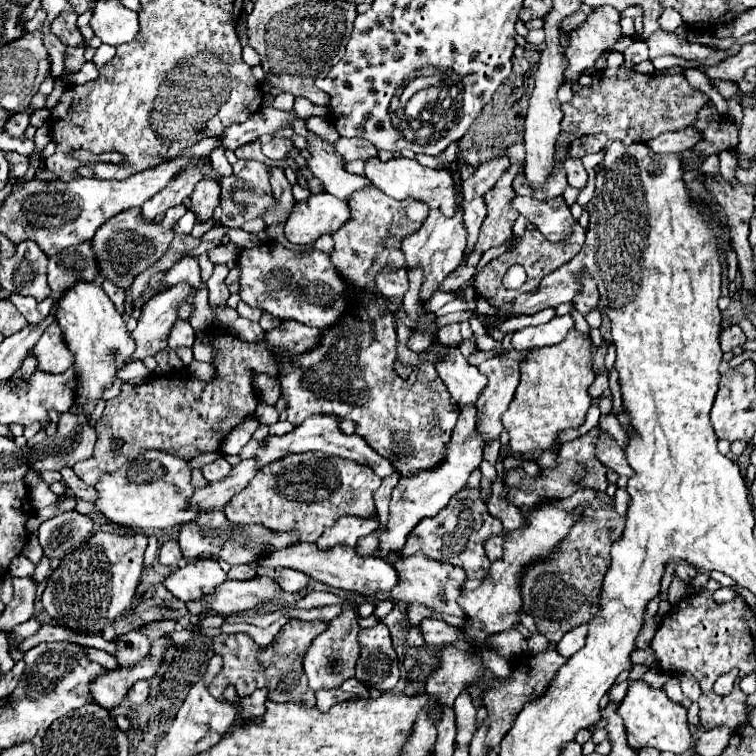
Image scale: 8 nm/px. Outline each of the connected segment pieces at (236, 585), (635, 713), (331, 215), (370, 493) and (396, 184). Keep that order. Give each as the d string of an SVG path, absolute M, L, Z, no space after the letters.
M256 577L250 581L224 581L218 591L206 595L204 599L190 601L188 611L200 615L206 609L212 609L218 615L234 615L254 609L256 605L282 597L282 587L272 577Z
M642 679L630 681L628 693L620 703L618 715L624 719L628 731L628 745L632 749L654 747L658 751L682 755L694 747L694 737L686 719L686 709L680 703L670 701L662 689L650 689Z
M330 193L310 195L292 209L284 225L284 235L294 245L310 245L322 235L336 233L348 219L350 207L346 201L334 199Z
M308 451L286 455L262 467L248 487L230 499L224 513L228 521L238 527L260 523L272 531L298 533L300 543L316 543L322 531L344 515L372 519L376 515L374 491L380 485L382 479L366 465Z
M378 157L374 159L366 159L366 177L374 183L374 187L378 187L380 191L384 191L386 195L404 201L404 199L414 199L414 201L422 201L426 205L430 205L430 209L440 209L446 217L452 217L456 211L456 203L458 197L454 193L456 183L452 172L448 169L430 169L418 165L414 159L390 159L390 161L380 161Z

